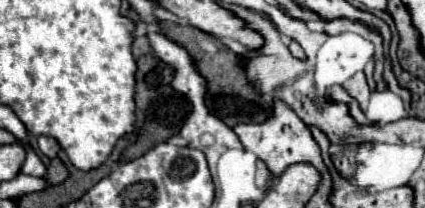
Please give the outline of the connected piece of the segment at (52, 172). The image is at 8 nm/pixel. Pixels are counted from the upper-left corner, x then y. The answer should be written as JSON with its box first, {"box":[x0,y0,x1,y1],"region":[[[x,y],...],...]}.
{"box":[43,157,67,185],"region":[[[57,157],[51,159],[51,163],[49,163],[49,167],[47,167],[45,175],[43,175],[43,179],[47,181],[47,185],[57,185],[57,183],[61,183],[65,177],[67,177],[67,171],[65,171],[61,159],[57,159]]]}

